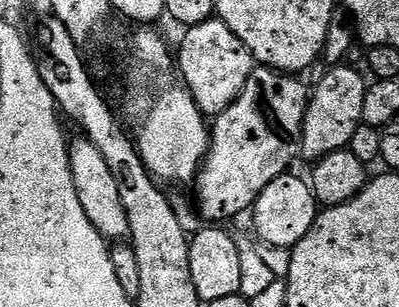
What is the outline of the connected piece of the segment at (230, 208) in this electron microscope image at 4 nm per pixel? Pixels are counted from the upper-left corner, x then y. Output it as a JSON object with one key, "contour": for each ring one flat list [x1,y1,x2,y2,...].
{"contour":[[255,67,248,75,248,83,240,91,240,95,233,103,213,118,210,129,210,149,206,152,206,159,198,171,196,186,198,185,198,209,202,212,203,222,226,223,242,212,253,210,256,199,272,179,287,172,290,164,300,153,302,143,302,124,306,114,308,100,308,85,297,76,280,73,276,69]]}

